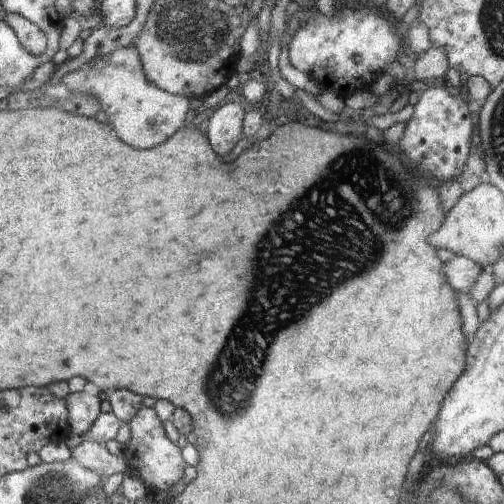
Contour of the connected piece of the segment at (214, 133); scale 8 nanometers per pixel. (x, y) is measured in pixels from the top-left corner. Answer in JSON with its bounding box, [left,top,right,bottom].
[206,102,244,156]

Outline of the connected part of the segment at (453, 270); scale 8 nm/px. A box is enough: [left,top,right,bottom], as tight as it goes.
[441,255,483,293]

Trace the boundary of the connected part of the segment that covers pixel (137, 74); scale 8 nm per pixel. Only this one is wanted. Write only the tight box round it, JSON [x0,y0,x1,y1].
[63,45,192,149]

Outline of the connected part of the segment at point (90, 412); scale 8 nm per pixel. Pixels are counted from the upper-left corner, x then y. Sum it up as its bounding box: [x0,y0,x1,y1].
[66,386,101,436]

